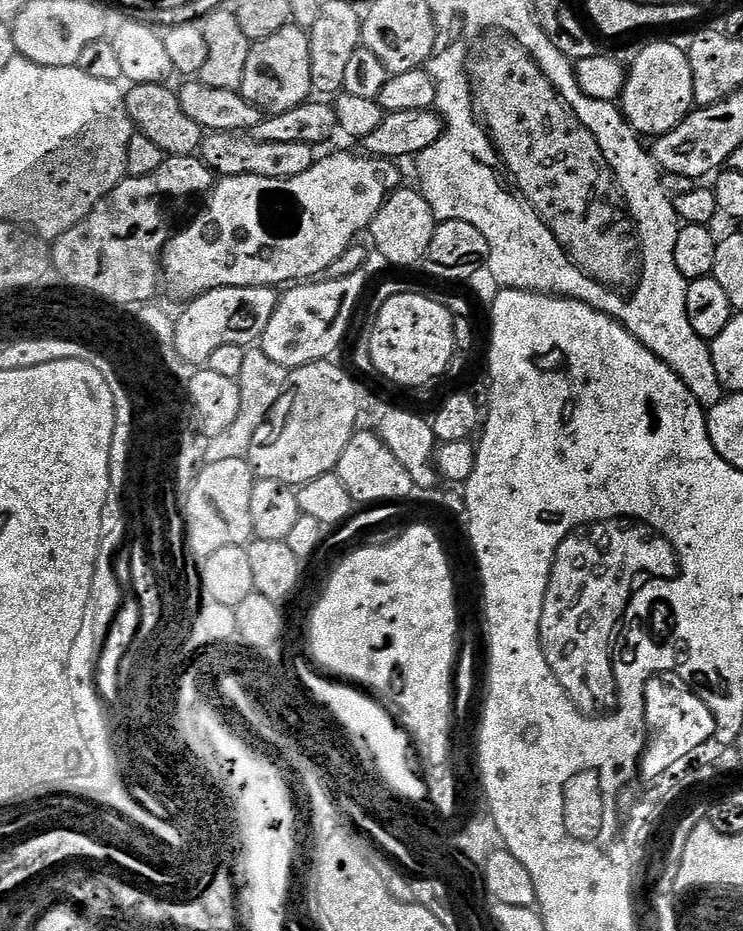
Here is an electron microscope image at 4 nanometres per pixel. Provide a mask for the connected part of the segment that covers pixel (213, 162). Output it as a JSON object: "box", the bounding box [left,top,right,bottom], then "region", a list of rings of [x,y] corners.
{"box":[198,132,318,178],"region":[[[209,132],[198,153],[205,166],[217,177],[257,176],[258,178],[298,178],[318,159],[313,145],[302,142],[258,142],[238,132]]]}

